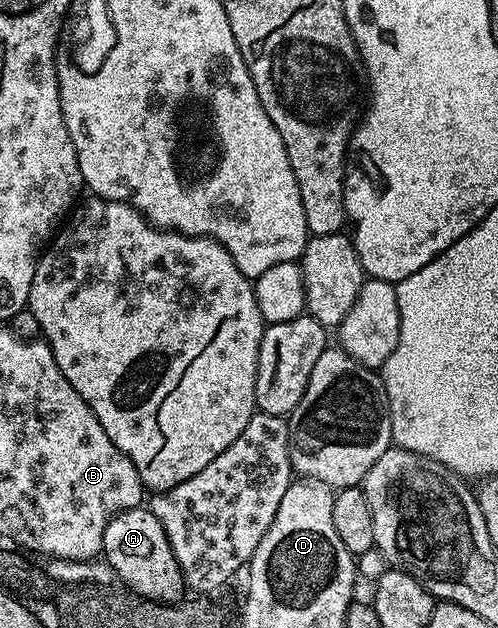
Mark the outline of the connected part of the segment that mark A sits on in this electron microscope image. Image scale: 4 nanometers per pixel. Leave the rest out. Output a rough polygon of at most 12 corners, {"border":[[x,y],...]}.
{"border":[[151,508],[103,531],[104,559],[127,590],[157,603],[185,596],[184,576]]}

